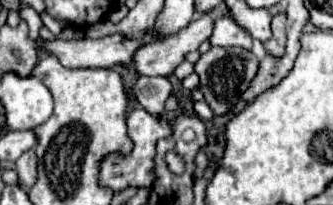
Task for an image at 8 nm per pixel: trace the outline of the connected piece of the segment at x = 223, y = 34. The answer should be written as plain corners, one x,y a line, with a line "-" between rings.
218,17
212,27
210,35
210,45
220,45
220,47
252,47
252,37
240,29
230,17

